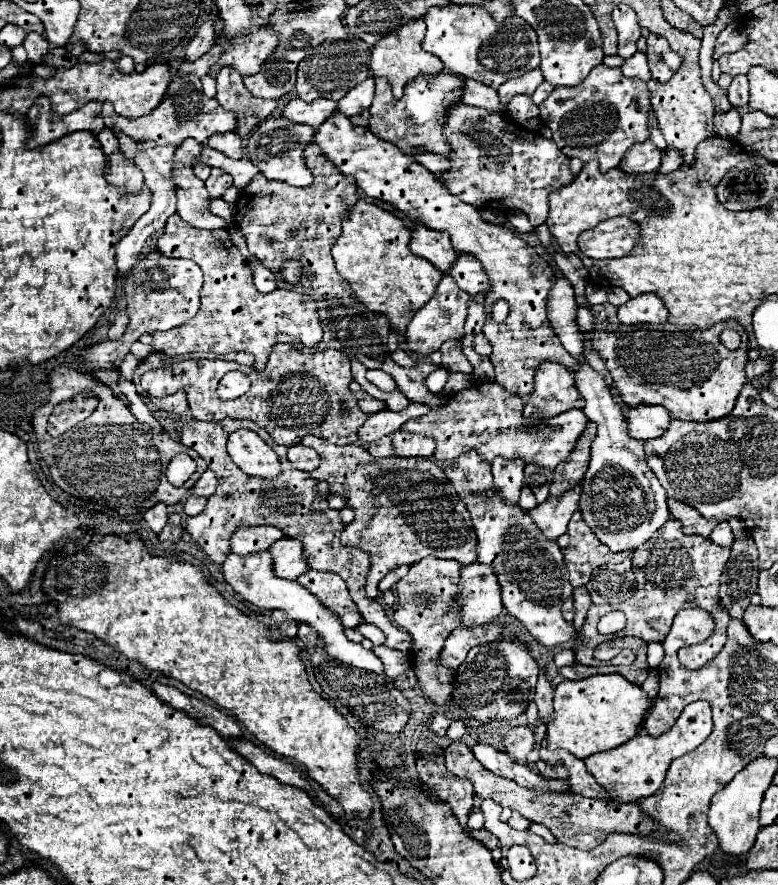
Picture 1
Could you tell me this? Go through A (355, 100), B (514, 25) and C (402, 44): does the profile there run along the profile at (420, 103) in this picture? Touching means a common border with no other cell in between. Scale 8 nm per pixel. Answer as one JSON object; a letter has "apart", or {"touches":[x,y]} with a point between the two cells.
{"A":{"touches":[374,92]},"B":{"touches":[453,73]},"C":{"touches":[405,85]}}

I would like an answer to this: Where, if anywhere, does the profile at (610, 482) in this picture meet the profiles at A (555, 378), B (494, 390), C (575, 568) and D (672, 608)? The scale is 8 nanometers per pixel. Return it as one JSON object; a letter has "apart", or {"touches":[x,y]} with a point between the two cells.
{"A":{"touches":[578,390]},"B":{"touches":[584,414]},"C":{"touches":[594,532]},"D":{"touches":[652,535]}}

